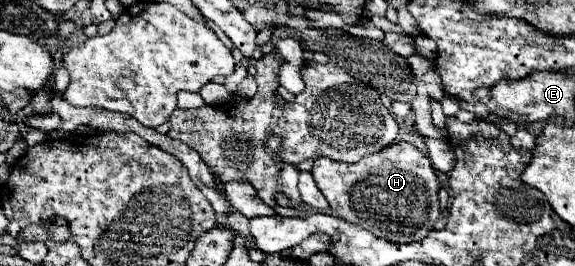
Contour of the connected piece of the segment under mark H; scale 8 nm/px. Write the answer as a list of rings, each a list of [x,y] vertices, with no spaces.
[[[408,142],[386,146],[356,164],[334,162],[322,156],[314,160],[310,174],[332,206],[332,216],[358,224],[374,236],[392,242],[416,242],[426,238],[440,216],[440,178],[436,176],[430,158]]]

